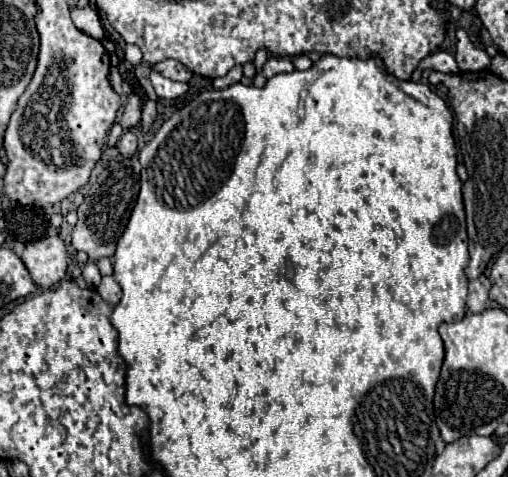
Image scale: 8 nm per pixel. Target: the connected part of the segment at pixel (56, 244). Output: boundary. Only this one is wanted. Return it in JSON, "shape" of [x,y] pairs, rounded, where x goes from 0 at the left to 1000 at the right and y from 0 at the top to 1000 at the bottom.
{"shape":[[[116,495],[57,507],[41,545],[49,549],[65,591],[81,604],[100,604],[132,570],[132,524]]]}

